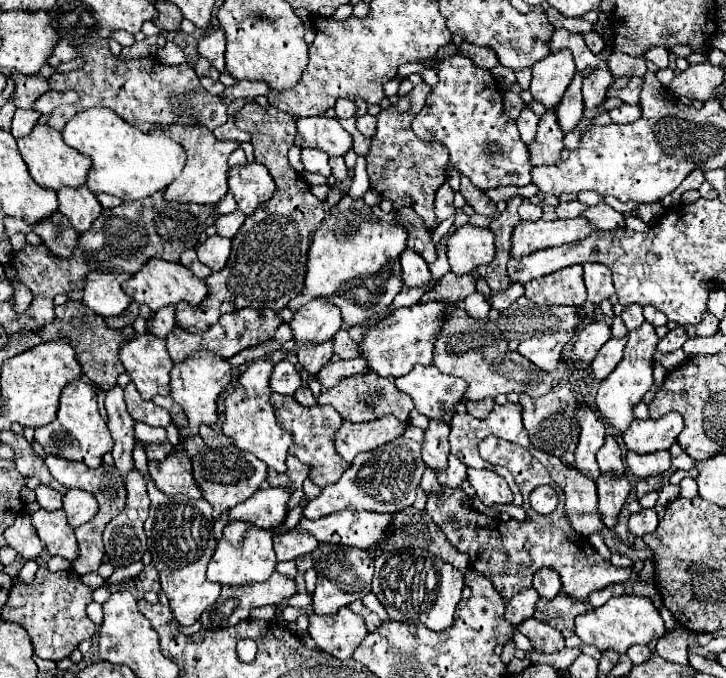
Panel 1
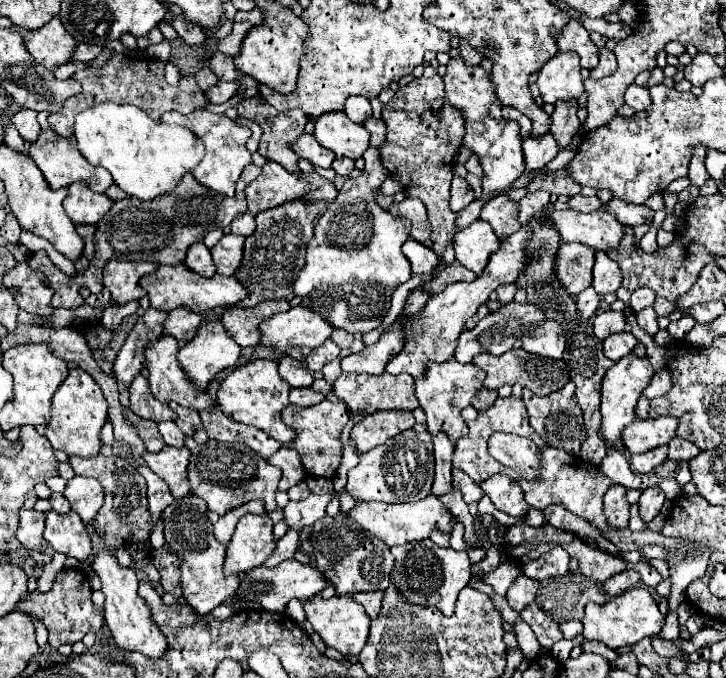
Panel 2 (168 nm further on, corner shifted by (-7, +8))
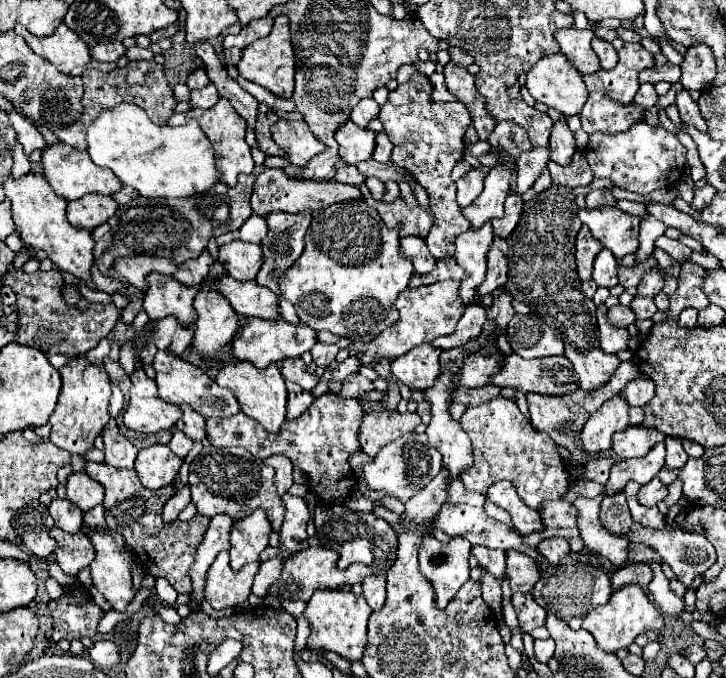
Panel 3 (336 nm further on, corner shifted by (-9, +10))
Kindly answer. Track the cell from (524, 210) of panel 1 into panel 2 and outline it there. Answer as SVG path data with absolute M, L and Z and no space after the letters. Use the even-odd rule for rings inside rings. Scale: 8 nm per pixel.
M545 190L527 194L525 198L519 200L519 222L527 224L531 220L531 216L543 212L549 204L551 204L551 194Z

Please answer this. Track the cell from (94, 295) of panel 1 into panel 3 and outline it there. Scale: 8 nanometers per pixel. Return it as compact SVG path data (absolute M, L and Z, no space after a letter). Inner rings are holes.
M127 256L127 258L119 258L115 260L115 270L119 276L123 276L131 286L139 288L141 292L147 290L147 282L145 276L151 272L159 272L159 274L175 274L177 264L173 264L167 258L159 258L159 256Z

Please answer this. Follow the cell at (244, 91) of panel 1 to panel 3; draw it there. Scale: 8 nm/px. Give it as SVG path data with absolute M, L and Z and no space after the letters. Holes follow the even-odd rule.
M207 84L201 90L191 90L191 98L189 98L193 108L203 108L203 110L211 108L217 100L219 100L219 94L217 94L215 84Z

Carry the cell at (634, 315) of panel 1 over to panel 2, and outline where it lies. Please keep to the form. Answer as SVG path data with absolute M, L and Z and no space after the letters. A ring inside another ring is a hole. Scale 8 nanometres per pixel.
M637 288L633 294L631 294L631 300L629 300L629 306L633 312L641 312L643 308L649 308L655 300L655 294L651 292L651 288Z

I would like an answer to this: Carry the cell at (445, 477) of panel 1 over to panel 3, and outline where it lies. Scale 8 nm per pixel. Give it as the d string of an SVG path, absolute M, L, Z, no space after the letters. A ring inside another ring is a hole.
M459 480L459 482L451 482L449 484L449 488L447 488L447 502L451 502L451 504L473 504L477 508L483 508L485 496L463 490L463 482Z

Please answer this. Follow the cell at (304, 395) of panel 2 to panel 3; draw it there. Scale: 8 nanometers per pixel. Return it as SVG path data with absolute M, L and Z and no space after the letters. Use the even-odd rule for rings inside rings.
M285 382L287 384L287 392L289 392L289 402L287 402L287 420L299 418L315 400L315 396L311 392L305 392L301 386L297 386L295 382Z

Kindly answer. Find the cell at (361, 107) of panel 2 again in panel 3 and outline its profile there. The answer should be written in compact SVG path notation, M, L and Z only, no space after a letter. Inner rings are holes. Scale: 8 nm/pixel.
M363 98L363 100L353 108L351 120L353 120L359 128L363 128L363 126L367 126L373 118L377 118L377 114L379 114L379 104L377 104L373 98Z

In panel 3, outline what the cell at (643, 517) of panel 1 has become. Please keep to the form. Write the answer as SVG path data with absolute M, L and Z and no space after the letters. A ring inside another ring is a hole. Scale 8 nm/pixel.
M655 476L649 484L641 486L641 488L639 488L639 494L637 494L639 504L643 504L643 506L655 506L655 504L661 502L665 496L667 496L667 486L665 486L657 476Z

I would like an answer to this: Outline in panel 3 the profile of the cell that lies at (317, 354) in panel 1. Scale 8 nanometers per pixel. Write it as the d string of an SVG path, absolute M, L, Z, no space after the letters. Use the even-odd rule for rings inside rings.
M317 342L311 348L313 362L315 362L315 366L321 366L321 368L327 368L329 364L333 364L337 352L339 352L339 346L335 346L335 344L321 344L321 342Z

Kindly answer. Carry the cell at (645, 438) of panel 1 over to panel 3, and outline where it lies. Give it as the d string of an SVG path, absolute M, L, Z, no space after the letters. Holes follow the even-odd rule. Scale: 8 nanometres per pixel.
M629 426L623 432L613 434L613 452L625 458L643 458L657 442L663 442L665 434L659 430L643 428L643 426Z

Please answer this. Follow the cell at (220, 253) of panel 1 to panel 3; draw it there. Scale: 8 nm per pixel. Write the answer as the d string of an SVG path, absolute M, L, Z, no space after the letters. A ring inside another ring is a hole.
M233 240L231 244L219 248L219 260L225 264L231 278L255 280L259 268L263 266L263 250L257 244Z

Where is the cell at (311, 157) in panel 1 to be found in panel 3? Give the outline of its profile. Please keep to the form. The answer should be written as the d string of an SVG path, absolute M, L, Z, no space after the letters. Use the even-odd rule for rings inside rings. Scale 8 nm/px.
M279 118L277 124L271 126L271 138L293 166L305 166L315 154L325 150L325 146L311 134L305 120Z

